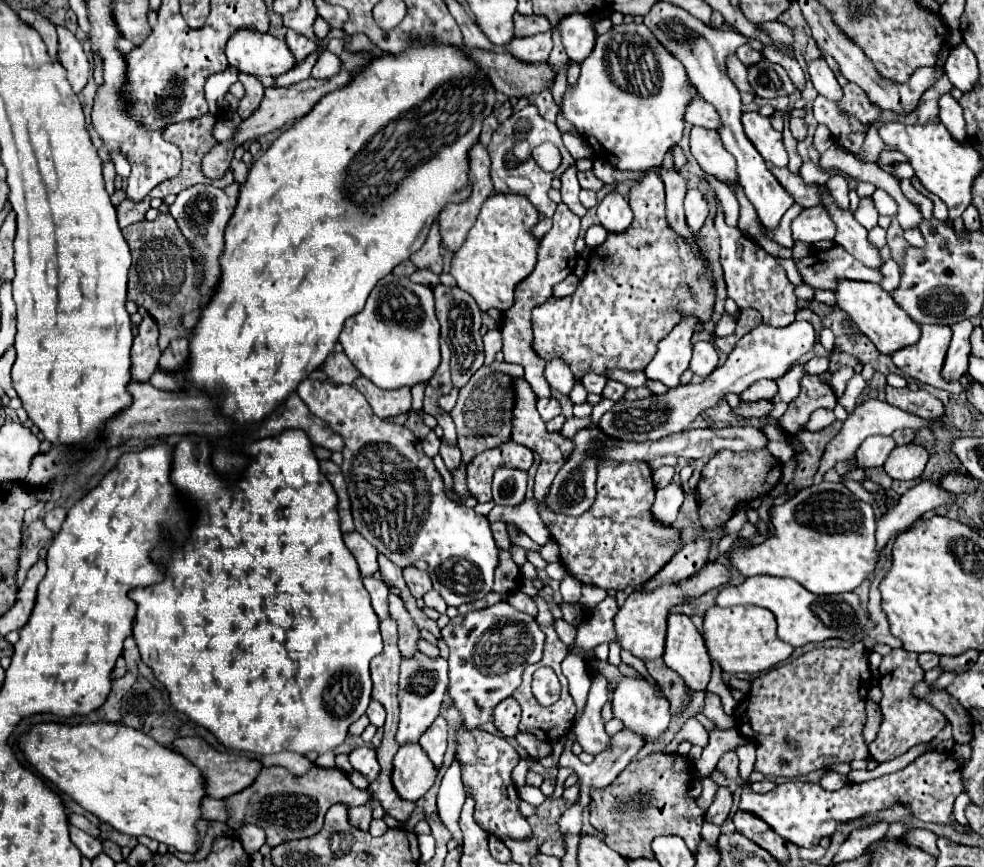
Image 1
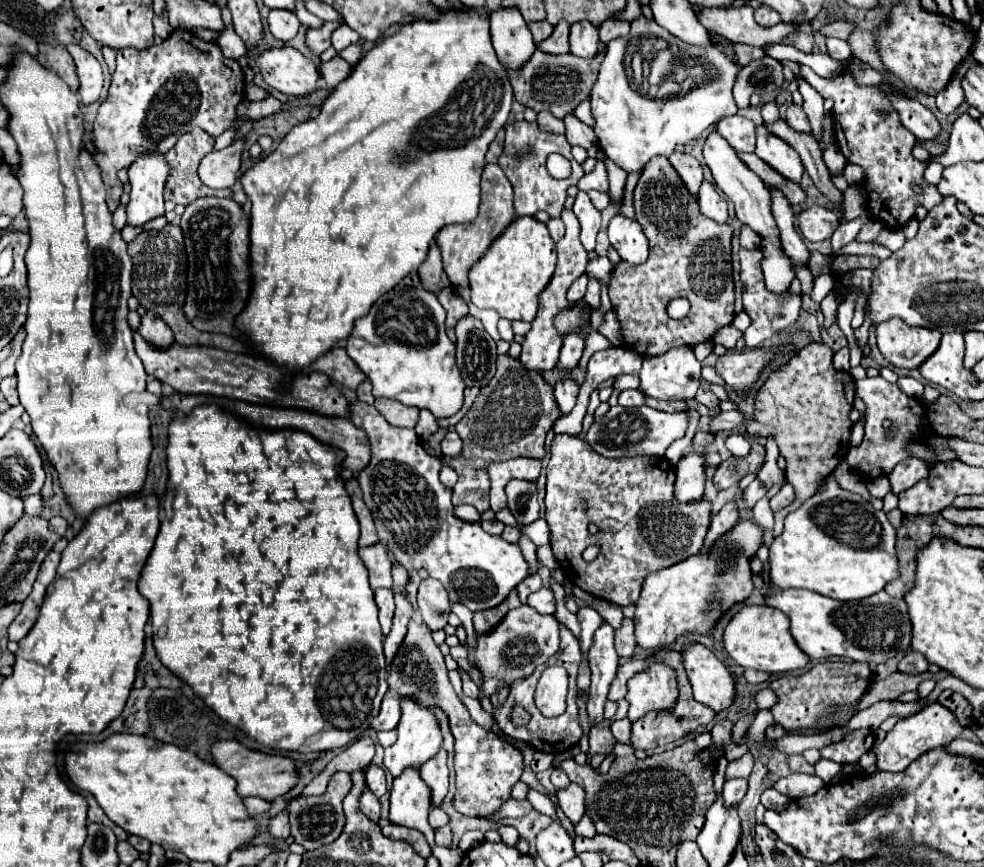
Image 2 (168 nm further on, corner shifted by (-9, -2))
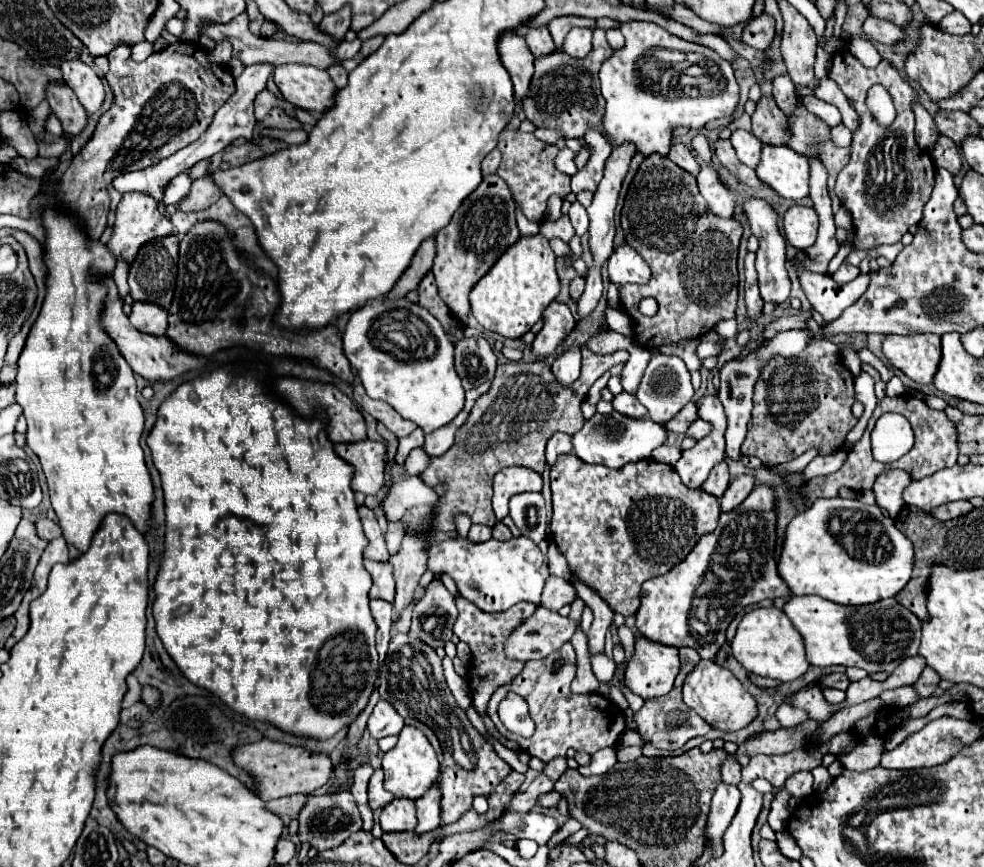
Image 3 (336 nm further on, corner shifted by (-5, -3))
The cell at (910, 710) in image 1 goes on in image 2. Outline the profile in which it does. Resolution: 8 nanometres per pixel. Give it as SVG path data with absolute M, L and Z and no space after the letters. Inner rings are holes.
M929 704L921 712L917 712L913 716L907 716L907 718L901 718L893 726L893 730L887 732L883 742L879 742L873 748L873 752L877 754L877 768L885 770L885 772L901 772L913 760L917 760L921 754L955 740L961 730L963 730L963 726L957 722L957 718L953 716L951 710L947 710L941 704Z

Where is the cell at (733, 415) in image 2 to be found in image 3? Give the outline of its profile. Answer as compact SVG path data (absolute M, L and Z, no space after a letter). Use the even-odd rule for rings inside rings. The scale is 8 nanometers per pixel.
M697 419L697 421L687 429L685 437L691 437L691 439L699 441L699 439L703 439L709 431L711 431L711 425L709 425L707 421L703 421L703 419Z

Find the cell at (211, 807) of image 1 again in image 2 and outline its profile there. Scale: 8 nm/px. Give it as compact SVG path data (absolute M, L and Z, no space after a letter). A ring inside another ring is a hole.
M245 798L243 804L245 804L249 816L259 816L259 814L263 814L265 810L269 810L269 806L271 806L269 802L265 802L265 800L261 800L261 798Z

